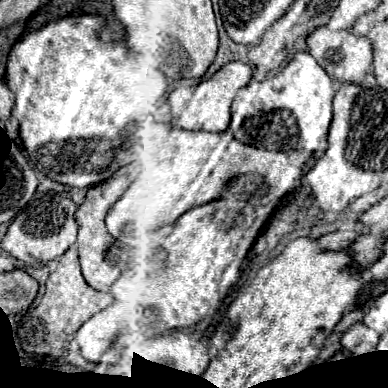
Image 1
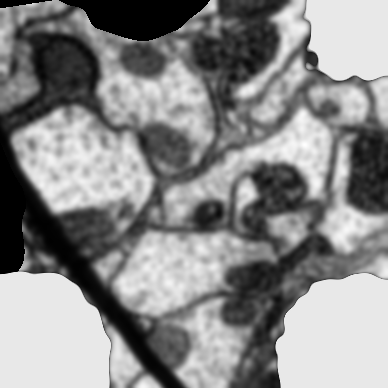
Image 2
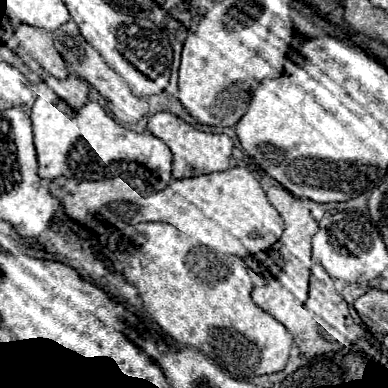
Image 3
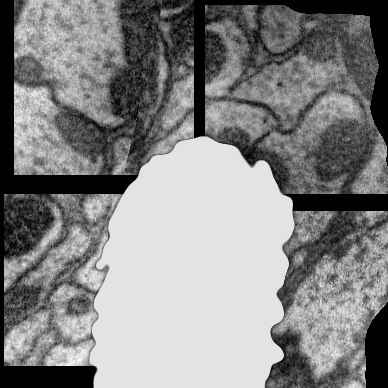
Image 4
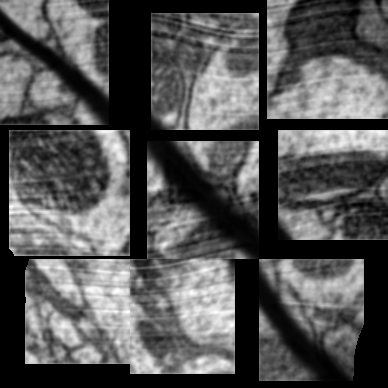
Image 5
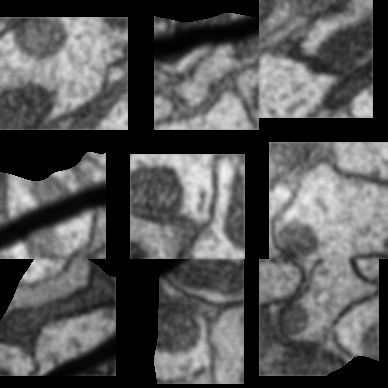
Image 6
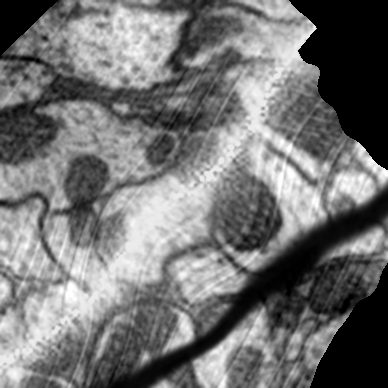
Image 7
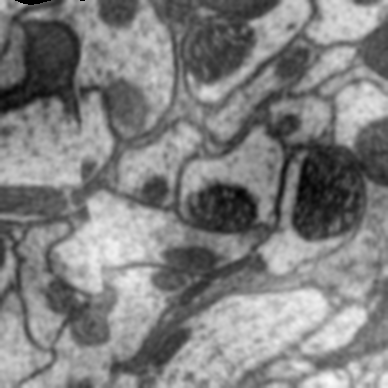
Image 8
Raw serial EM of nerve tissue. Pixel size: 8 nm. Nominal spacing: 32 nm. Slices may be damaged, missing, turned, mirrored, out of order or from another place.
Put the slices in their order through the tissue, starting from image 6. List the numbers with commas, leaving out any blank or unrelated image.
6, 7, 4, 1, 3, 5, 8, 2

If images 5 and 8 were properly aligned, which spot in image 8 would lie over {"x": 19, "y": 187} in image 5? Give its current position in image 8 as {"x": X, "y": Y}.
{"x": 359, "y": 214}

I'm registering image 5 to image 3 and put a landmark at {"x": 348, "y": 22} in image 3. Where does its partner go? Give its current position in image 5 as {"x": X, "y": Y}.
{"x": 358, "y": 35}

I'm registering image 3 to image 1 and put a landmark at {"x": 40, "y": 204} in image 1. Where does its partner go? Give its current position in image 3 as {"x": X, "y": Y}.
{"x": 358, "y": 222}

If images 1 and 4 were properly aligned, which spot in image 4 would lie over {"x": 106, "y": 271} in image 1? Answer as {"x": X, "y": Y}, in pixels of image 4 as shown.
{"x": 252, "y": 129}

